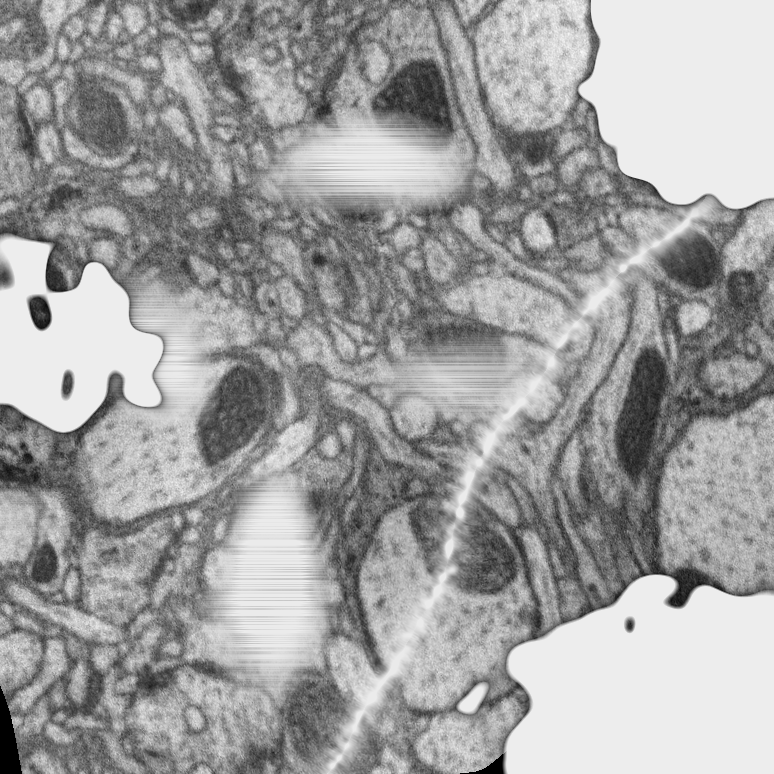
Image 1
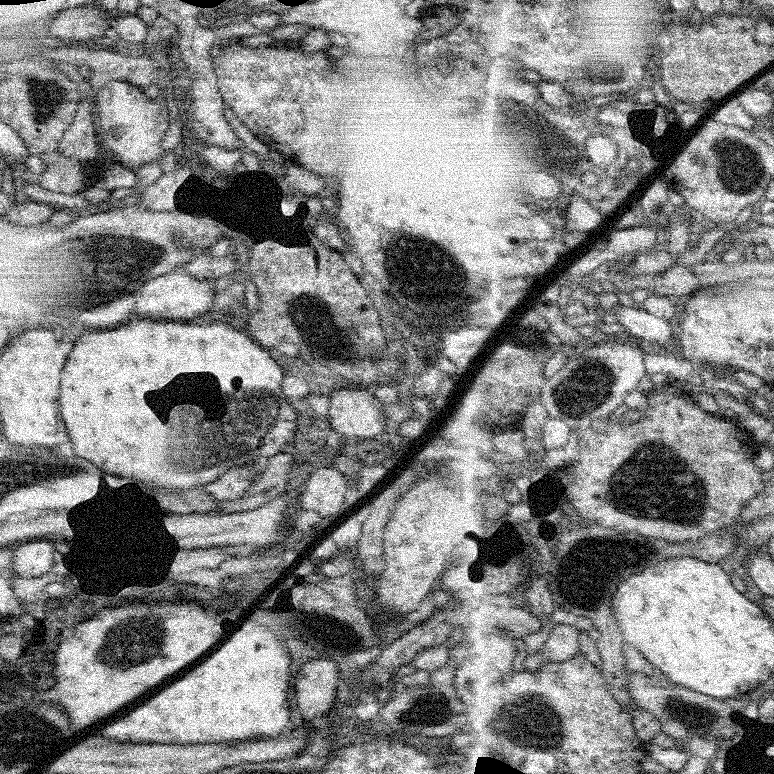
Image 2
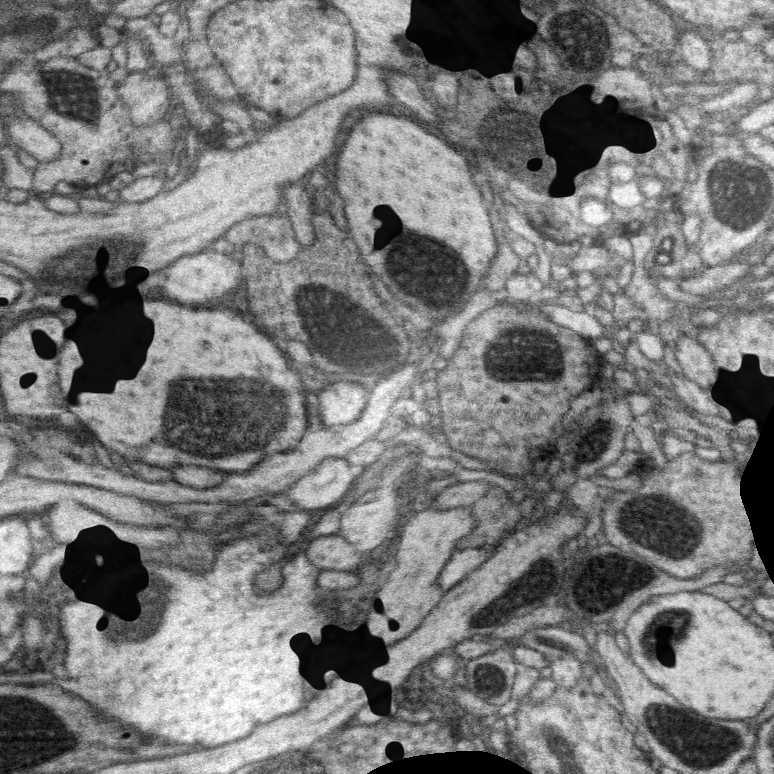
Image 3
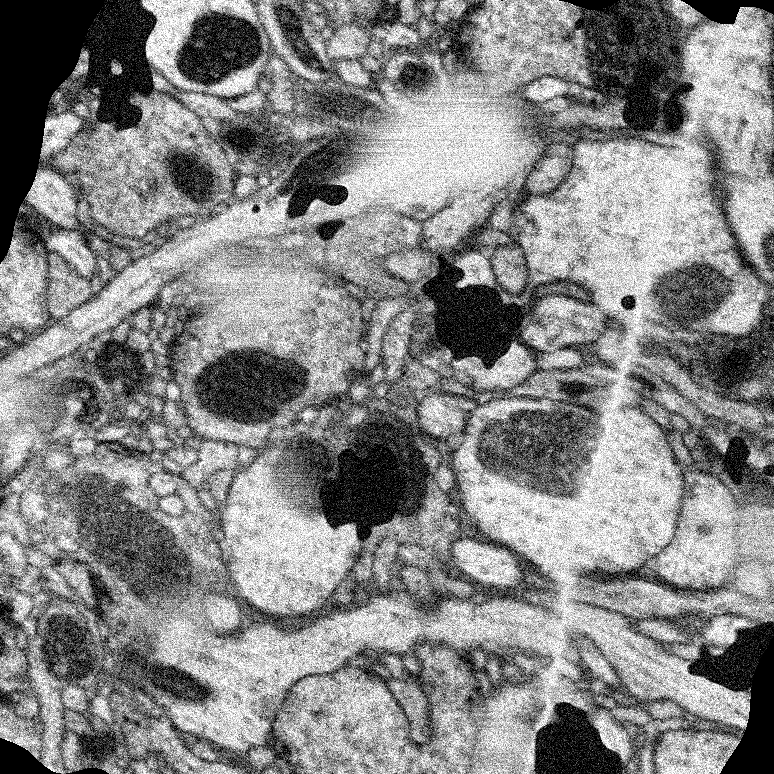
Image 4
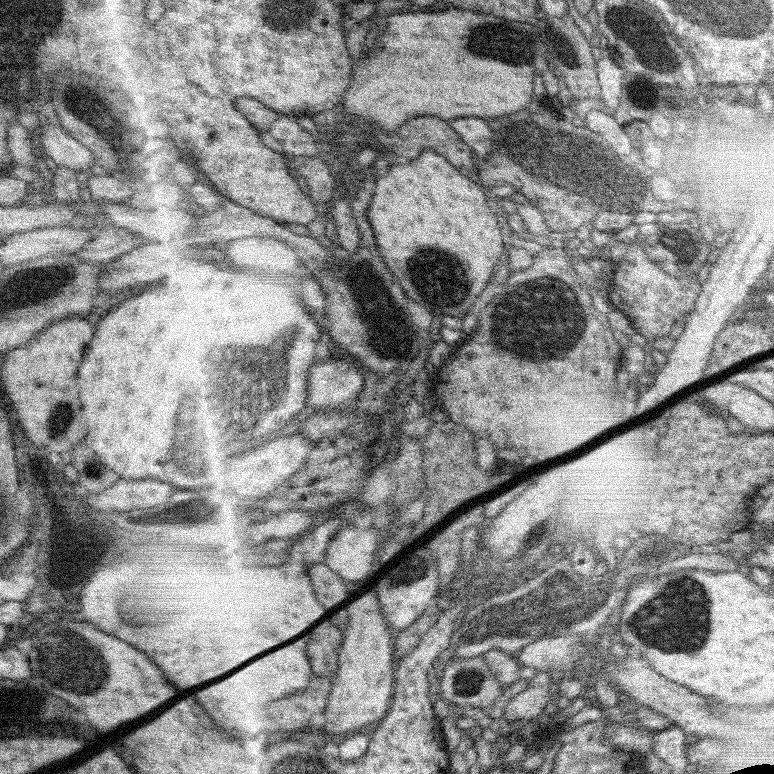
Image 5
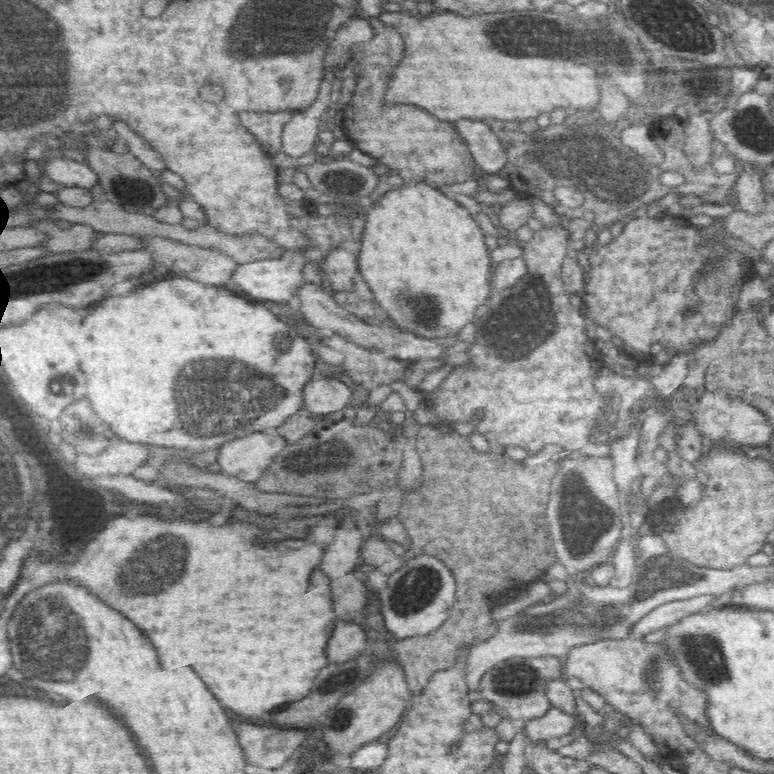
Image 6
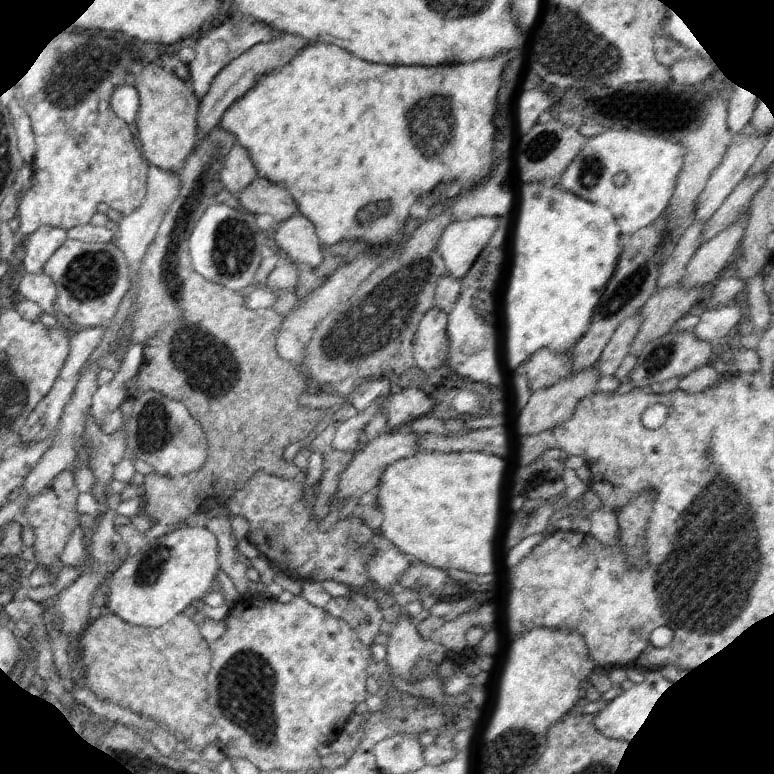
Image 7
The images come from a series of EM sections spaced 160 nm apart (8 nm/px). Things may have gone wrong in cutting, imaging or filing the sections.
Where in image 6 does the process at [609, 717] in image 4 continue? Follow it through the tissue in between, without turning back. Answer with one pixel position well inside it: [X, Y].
[67, 173]

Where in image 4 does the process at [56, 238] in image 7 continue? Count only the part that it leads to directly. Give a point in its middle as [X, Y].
[351, 41]

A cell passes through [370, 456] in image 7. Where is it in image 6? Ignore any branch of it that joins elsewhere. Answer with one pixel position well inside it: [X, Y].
[320, 311]

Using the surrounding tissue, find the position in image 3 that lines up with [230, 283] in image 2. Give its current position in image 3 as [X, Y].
[225, 267]

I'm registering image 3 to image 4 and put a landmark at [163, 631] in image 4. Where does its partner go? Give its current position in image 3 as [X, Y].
[494, 93]

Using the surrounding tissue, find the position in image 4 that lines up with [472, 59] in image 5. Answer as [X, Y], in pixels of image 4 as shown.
[174, 670]

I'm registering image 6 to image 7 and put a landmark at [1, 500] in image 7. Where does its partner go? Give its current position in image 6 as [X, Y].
[747, 589]

